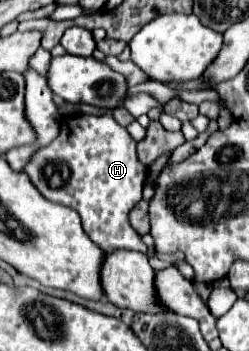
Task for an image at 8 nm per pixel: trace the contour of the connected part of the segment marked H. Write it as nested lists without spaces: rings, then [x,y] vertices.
[[[110,113],[100,117],[78,115],[78,117],[62,119],[60,135],[48,147],[36,151],[34,161],[26,165],[24,173],[30,175],[30,181],[48,201],[72,207],[76,211],[82,219],[84,231],[96,245],[102,247],[102,251],[112,253],[118,249],[132,249],[132,251],[146,253],[148,247],[140,241],[140,235],[128,223],[128,211],[142,199],[142,181],[148,169],[138,161],[136,141],[132,139],[132,135],[126,131],[126,127],[120,127]]]

